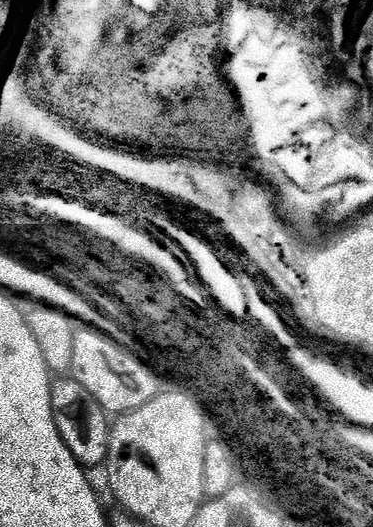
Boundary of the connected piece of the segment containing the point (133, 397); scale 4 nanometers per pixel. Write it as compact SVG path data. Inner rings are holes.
M79 328L74 333L70 373L108 415L122 416L141 408L161 392L160 375L136 354L130 354L125 347L105 336L102 329Z

